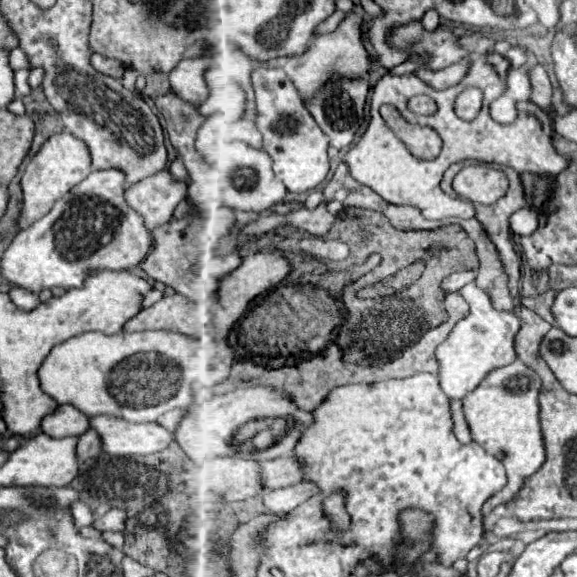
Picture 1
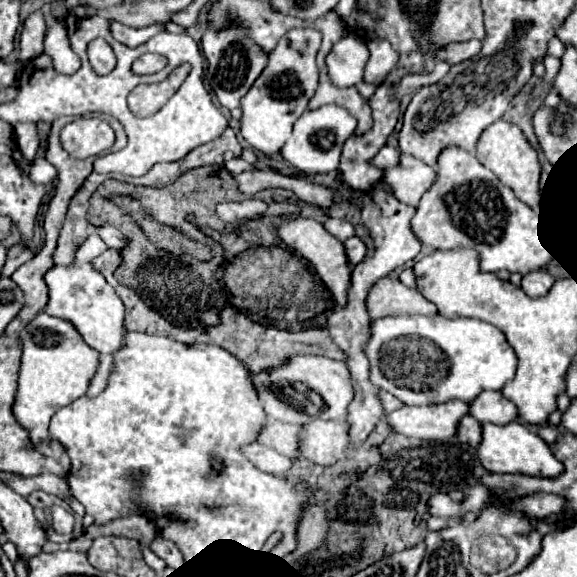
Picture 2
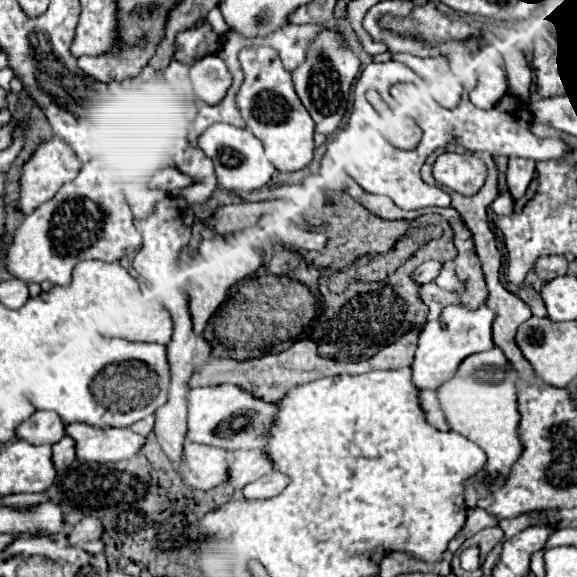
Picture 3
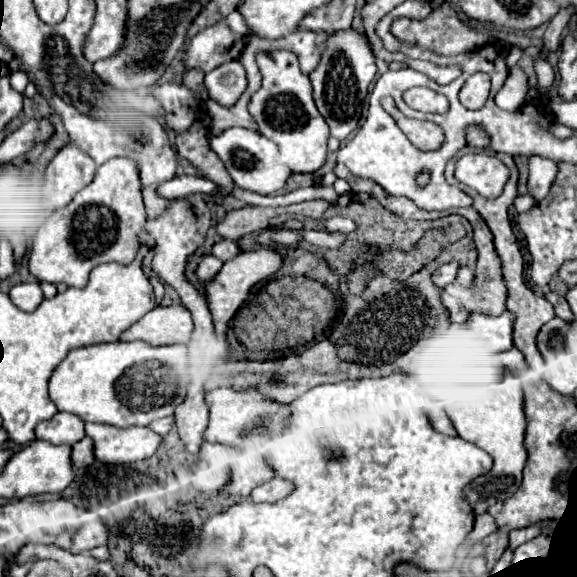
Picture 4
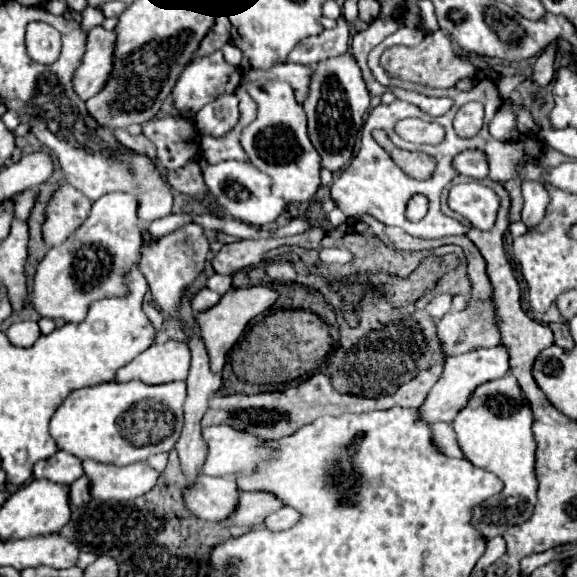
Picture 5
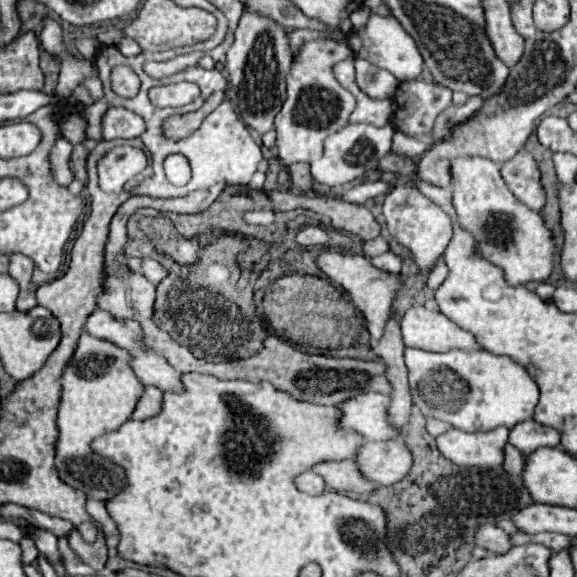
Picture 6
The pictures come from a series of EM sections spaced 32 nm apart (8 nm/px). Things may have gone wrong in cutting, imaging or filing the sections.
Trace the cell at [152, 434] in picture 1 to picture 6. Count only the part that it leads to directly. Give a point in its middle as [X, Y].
[486, 449]

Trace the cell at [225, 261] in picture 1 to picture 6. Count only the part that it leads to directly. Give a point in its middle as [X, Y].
[376, 247]

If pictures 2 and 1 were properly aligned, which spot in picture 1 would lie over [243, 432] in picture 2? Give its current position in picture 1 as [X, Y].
[310, 471]

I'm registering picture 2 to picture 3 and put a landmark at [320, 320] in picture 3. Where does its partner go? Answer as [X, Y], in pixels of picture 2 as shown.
[222, 290]

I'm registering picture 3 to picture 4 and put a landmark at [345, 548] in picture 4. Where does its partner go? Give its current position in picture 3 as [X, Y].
[336, 543]

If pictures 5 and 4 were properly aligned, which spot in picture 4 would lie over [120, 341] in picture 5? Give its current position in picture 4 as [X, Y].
[121, 305]

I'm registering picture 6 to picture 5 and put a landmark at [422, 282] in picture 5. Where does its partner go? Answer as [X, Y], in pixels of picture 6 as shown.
[169, 245]

